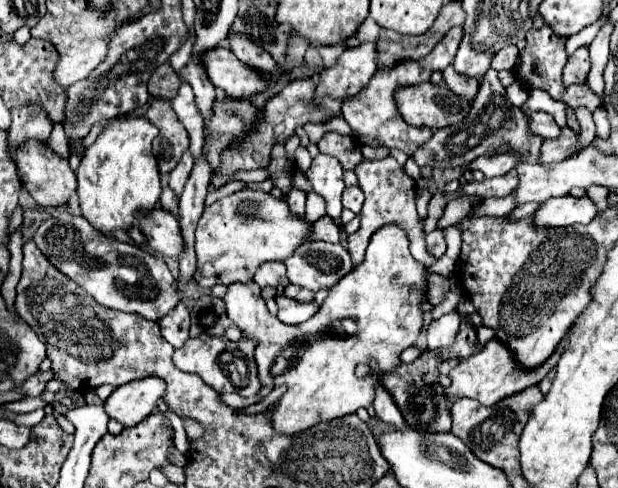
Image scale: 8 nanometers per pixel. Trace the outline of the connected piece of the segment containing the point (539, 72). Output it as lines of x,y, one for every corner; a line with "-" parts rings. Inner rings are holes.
543,25
541,29
531,29
527,35
527,47
521,51
517,65
513,67
513,75
517,77
517,81
521,81
523,85
527,85
529,89
543,89
547,91
553,99
561,99
565,103
569,103
571,107
583,105
591,111
595,111
595,107
601,105
601,99
591,93
589,89
581,87
581,85
569,85
565,87
561,81
561,69
565,65
565,37
557,35
549,25

